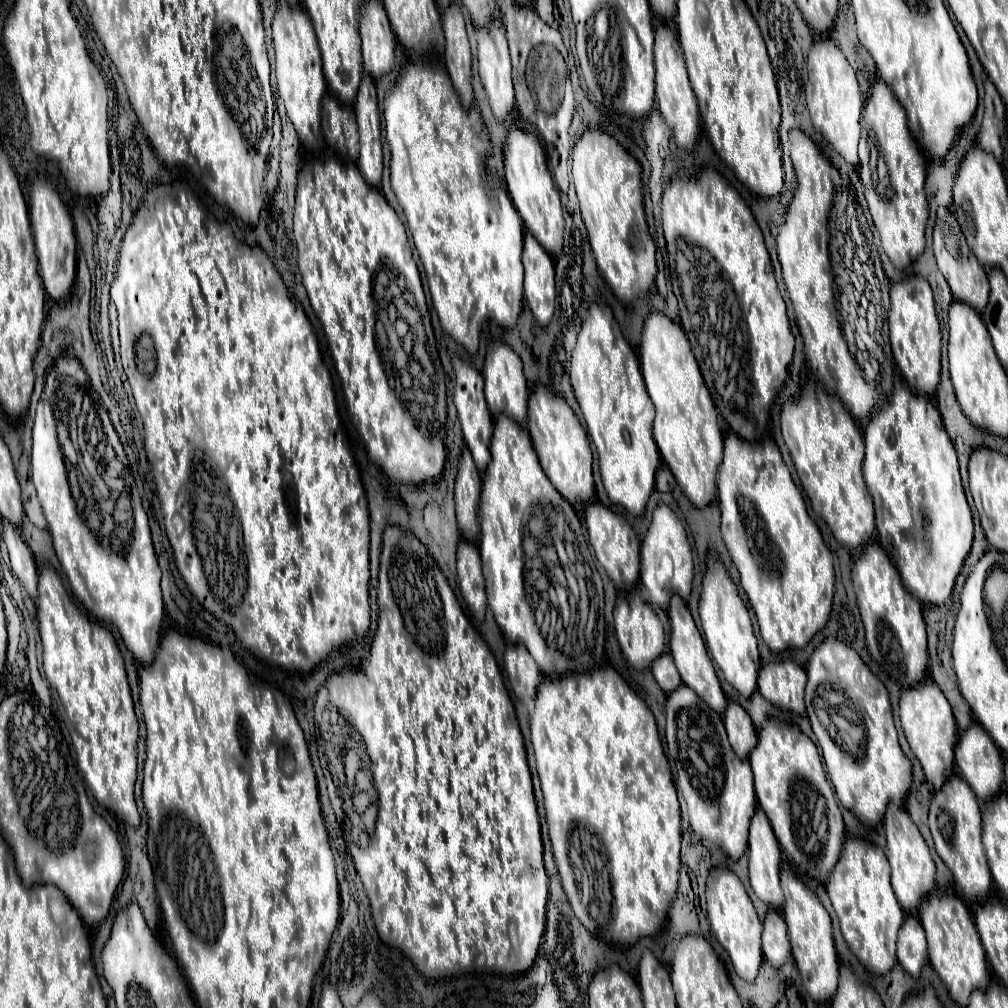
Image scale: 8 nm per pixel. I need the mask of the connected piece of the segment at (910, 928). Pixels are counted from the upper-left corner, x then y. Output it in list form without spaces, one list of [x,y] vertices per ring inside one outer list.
[[[906,916],[898,934],[898,964],[912,976],[918,978],[922,966],[926,964],[926,938],[924,928],[914,916]]]

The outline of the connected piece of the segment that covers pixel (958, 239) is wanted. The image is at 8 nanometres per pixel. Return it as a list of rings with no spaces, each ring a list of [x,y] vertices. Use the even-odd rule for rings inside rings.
[[[946,208],[938,210],[938,220],[936,220],[936,226],[934,226],[934,236],[932,236],[932,246],[934,246],[934,256],[936,256],[938,270],[946,278],[954,300],[972,306],[976,312],[982,312],[984,306],[988,304],[988,294],[990,294],[988,278],[986,278],[982,266],[976,264],[976,258],[968,250],[964,234],[962,234],[954,214]]]

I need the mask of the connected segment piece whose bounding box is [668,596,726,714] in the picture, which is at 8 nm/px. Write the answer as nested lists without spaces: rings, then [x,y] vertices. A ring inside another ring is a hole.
[[[672,596],[670,604],[668,604],[668,616],[670,616],[670,624],[672,624],[672,636],[670,636],[670,654],[676,662],[676,668],[680,672],[680,678],[686,686],[690,686],[708,706],[712,706],[712,710],[716,710],[718,714],[724,714],[726,710],[726,696],[720,688],[720,682],[718,682],[718,676],[716,676],[716,670],[712,666],[712,660],[708,658],[708,652],[706,652],[706,646],[704,646],[704,640],[692,620],[692,614],[690,610],[686,608],[686,604],[678,598],[678,596]]]

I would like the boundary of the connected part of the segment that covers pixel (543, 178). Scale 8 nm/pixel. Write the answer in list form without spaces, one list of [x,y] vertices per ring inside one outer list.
[[[512,128],[508,134],[508,144],[504,150],[504,166],[506,166],[506,190],[526,230],[540,242],[540,246],[550,254],[558,256],[562,252],[562,232],[564,232],[564,218],[562,218],[562,204],[556,190],[556,184],[548,172],[546,156],[542,144],[534,134],[522,132],[520,128]]]

